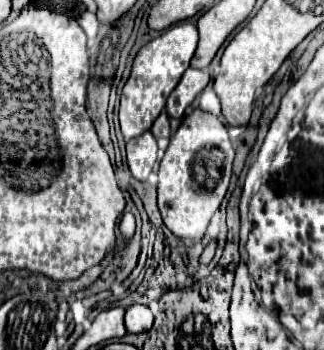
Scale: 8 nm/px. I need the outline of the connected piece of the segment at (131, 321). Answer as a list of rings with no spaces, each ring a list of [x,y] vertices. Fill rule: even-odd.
[[[131,305],[125,313],[125,327],[129,333],[143,333],[153,327],[153,313],[147,305]]]

